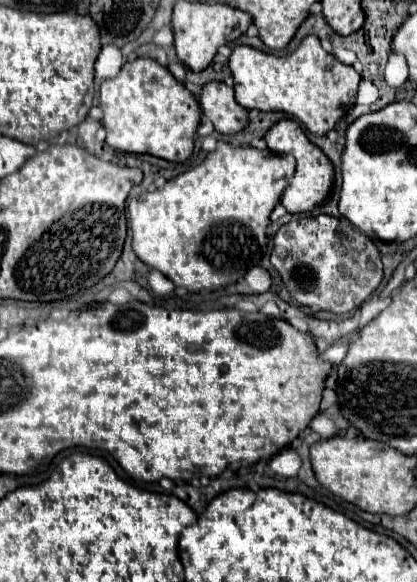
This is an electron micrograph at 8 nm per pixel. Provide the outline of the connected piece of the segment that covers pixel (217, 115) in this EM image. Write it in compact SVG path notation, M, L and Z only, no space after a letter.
M208 82L202 88L200 106L220 134L236 134L248 126L248 110L234 100L234 90L224 82Z

